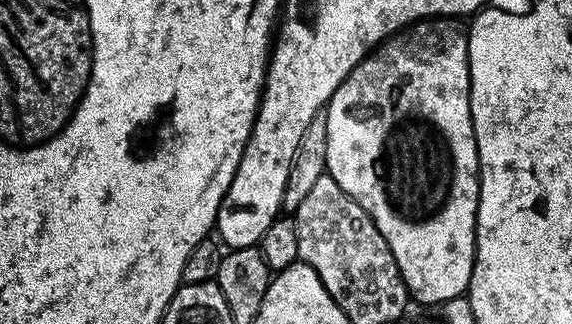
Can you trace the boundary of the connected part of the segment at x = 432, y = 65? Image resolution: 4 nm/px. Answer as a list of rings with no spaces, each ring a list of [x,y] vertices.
[[[432,17],[430,19],[421,19],[409,27],[404,27],[401,31],[396,31],[391,38],[384,39],[370,55],[367,55],[352,69],[349,77],[345,77],[345,81],[333,93],[333,97],[327,102],[325,108],[327,128],[329,129],[326,174],[331,175],[333,181],[337,181],[337,185],[341,185],[341,189],[345,189],[345,193],[349,193],[349,197],[353,197],[353,201],[357,201],[357,205],[361,205],[361,209],[365,209],[365,213],[369,213],[369,217],[377,225],[377,229],[381,229],[381,237],[385,237],[385,241],[389,241],[389,249],[393,249],[393,257],[397,261],[397,269],[401,273],[403,284],[407,287],[408,296],[414,302],[416,299],[419,303],[436,303],[436,305],[445,304],[453,297],[464,294],[470,288],[471,270],[475,264],[475,218],[477,217],[477,209],[479,208],[479,154],[477,153],[477,141],[475,140],[475,130],[473,129],[473,121],[471,120],[471,70],[469,69],[467,31],[464,28],[459,28],[459,23],[460,20],[455,17]]]

